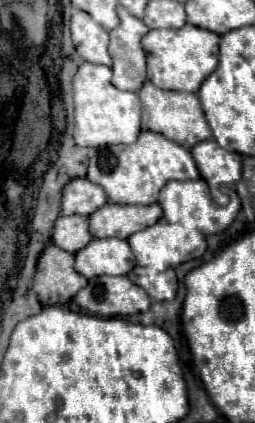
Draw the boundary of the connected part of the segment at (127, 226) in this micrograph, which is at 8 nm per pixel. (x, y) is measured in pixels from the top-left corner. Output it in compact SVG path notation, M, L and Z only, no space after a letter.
M106 203L98 213L90 215L92 237L128 239L132 233L154 225L162 215L162 207L154 205L116 205Z

